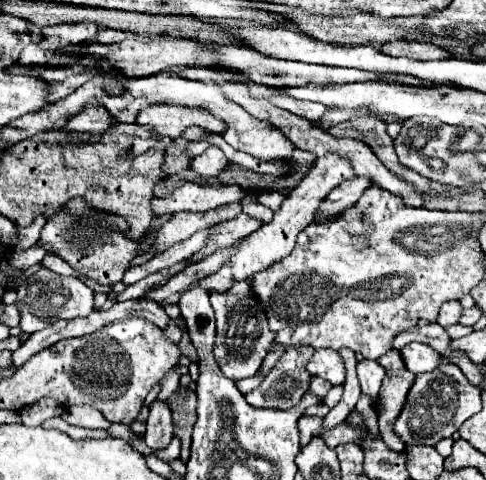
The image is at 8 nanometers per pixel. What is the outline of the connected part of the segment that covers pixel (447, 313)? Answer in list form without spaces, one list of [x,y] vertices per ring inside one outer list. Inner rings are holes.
[[[446,302],[446,304],[442,304],[436,322],[438,322],[440,326],[444,326],[444,328],[450,326],[450,324],[456,324],[458,318],[460,318],[460,312],[462,312],[460,302]]]

